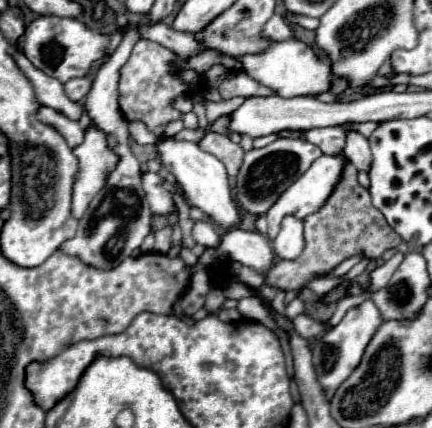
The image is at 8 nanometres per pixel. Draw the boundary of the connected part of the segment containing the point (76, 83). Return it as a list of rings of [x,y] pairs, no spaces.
[[[72,78],[70,82],[64,84],[64,90],[66,90],[66,94],[68,94],[74,102],[80,102],[80,100],[88,94],[90,86],[92,86],[92,80],[90,80],[90,78]]]

